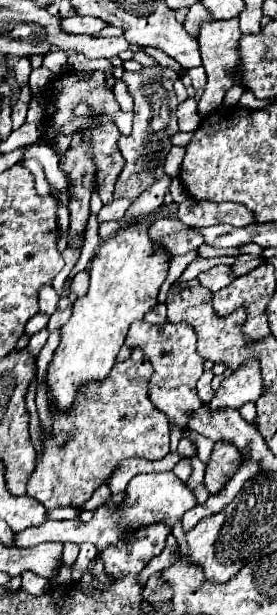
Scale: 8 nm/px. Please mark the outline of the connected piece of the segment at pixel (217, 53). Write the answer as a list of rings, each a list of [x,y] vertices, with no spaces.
[[[228,19],[228,21],[210,21],[200,25],[200,51],[202,51],[202,65],[206,69],[206,87],[202,93],[202,99],[198,103],[198,115],[206,117],[214,109],[220,107],[224,93],[240,85],[240,77],[236,77],[236,61],[240,61],[240,53],[236,53],[236,41],[240,41],[240,29],[238,29],[238,19]]]

